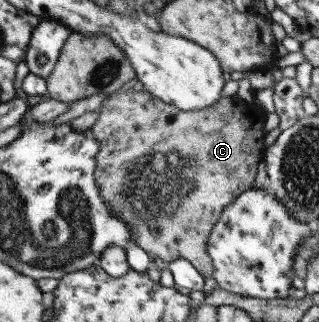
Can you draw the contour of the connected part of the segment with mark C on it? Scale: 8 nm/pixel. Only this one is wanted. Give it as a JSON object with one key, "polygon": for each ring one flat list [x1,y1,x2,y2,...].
{"polygon":[[129,89,125,93,118,91,107,95,106,99,103,99,101,106,97,109,99,116,90,128,93,139,99,143,93,173,95,175,95,185,99,189,99,197,105,201,107,209,113,213,113,216,121,219,129,227,131,244,141,247,150,259,159,257,167,264,174,259,185,259,195,267,197,273,204,279,207,279,213,273,213,265,211,265,211,259,206,250,209,232,211,232,211,228,219,219,223,208,227,207,227,204,230,204,235,196,250,188,251,183,255,181,255,175,258,174,258,166,264,160,263,153,265,149,262,141,266,135,265,129,263,129,263,119,265,119,266,112,261,107,255,106,257,106,255,103,247,104,237,97,221,94,213,106,209,105,208,108,183,111,177,107,165,104,144,89,141,91]]}

